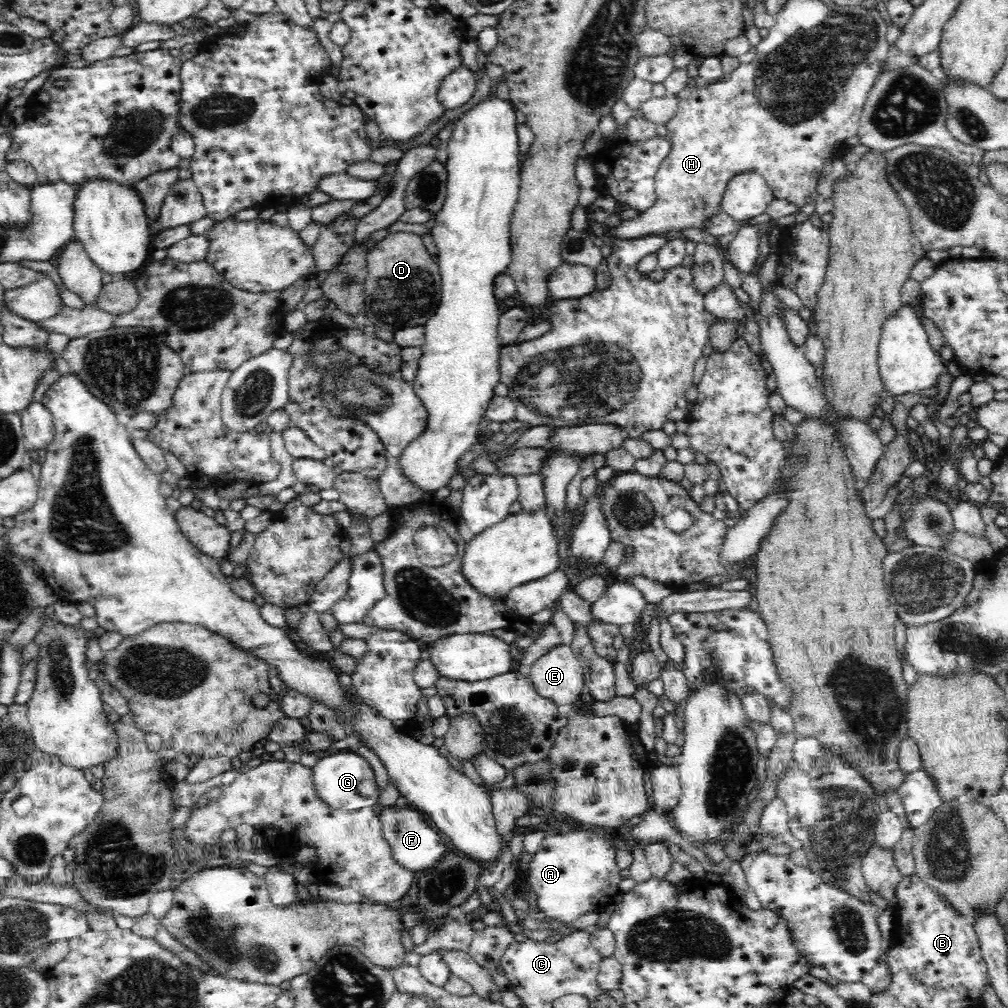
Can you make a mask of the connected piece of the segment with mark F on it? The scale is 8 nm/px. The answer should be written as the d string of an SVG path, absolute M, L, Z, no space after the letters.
M396 803L389 807L375 805L373 809L378 813L382 823L383 836L391 846L392 858L402 867L412 872L422 872L432 868L436 862L451 850L448 841L434 827L430 827L422 812L407 804L404 808L397 808Z

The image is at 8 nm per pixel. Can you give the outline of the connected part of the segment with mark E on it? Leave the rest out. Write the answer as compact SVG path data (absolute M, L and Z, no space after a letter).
M556 645L550 648L531 666L529 675L538 695L552 700L556 707L572 705L580 698L585 688L583 668L576 660L571 645Z

